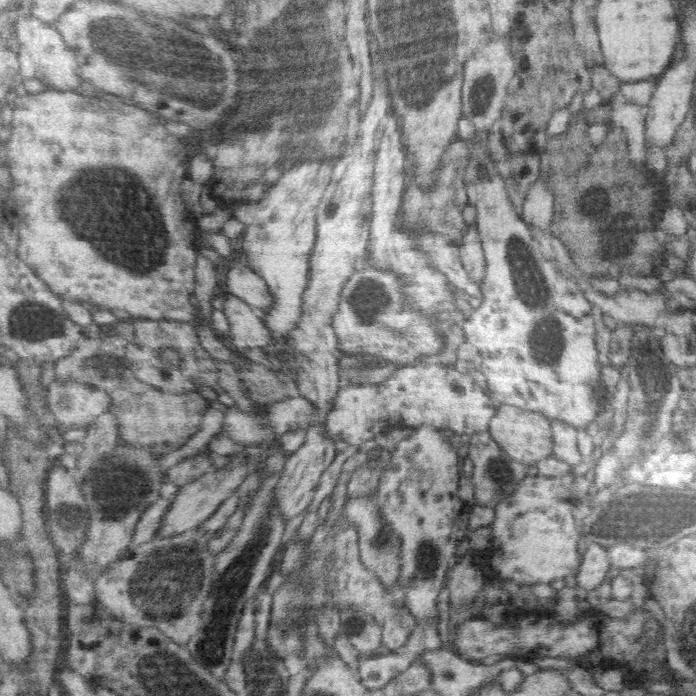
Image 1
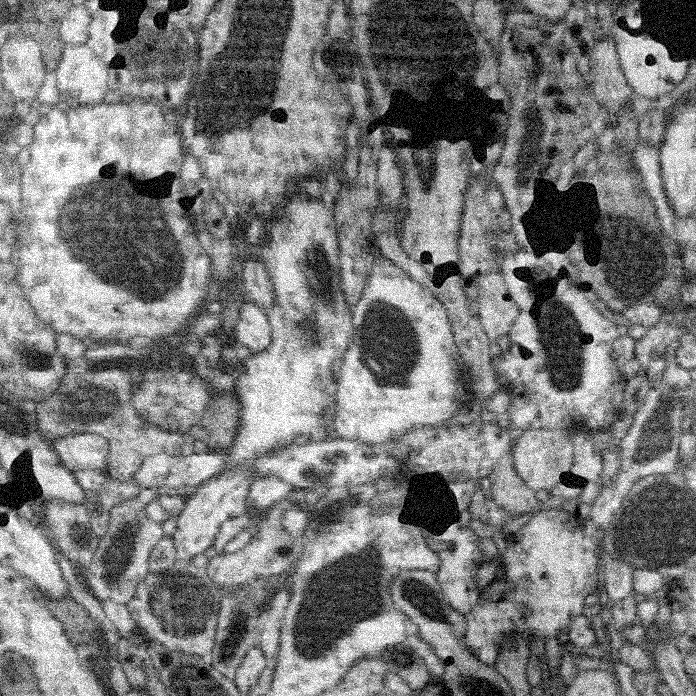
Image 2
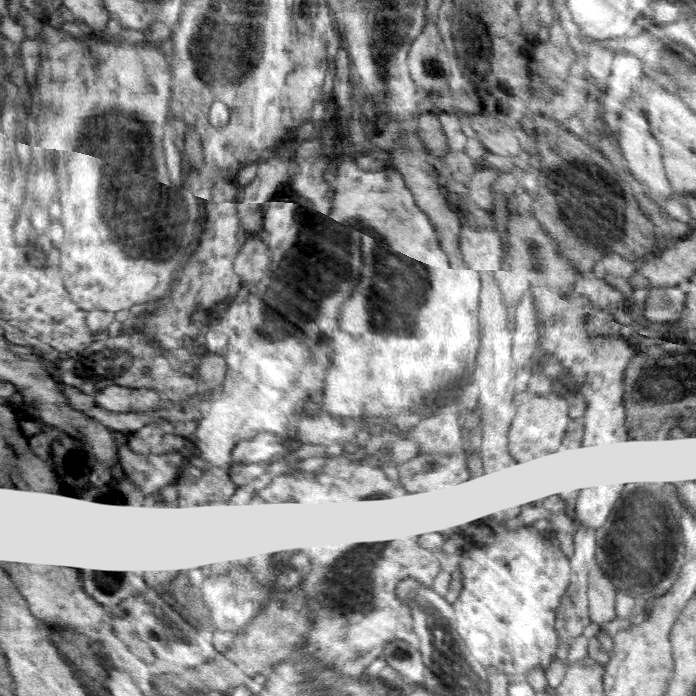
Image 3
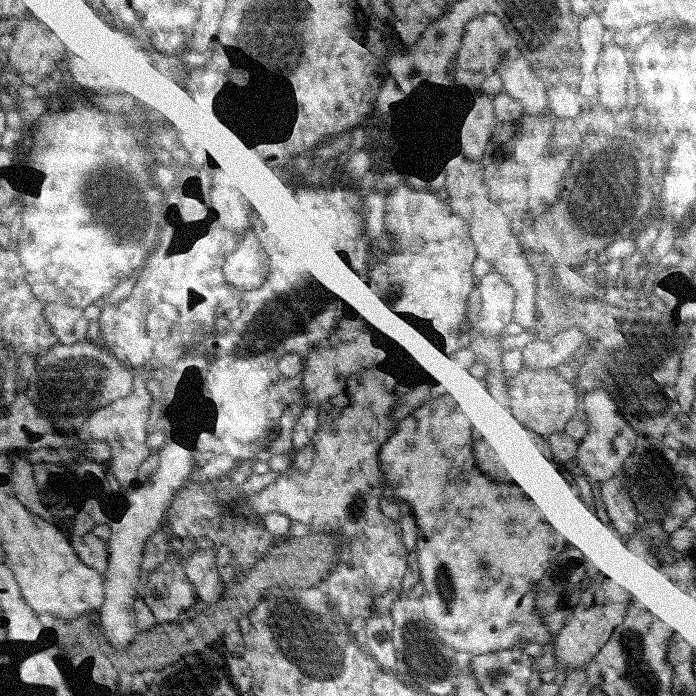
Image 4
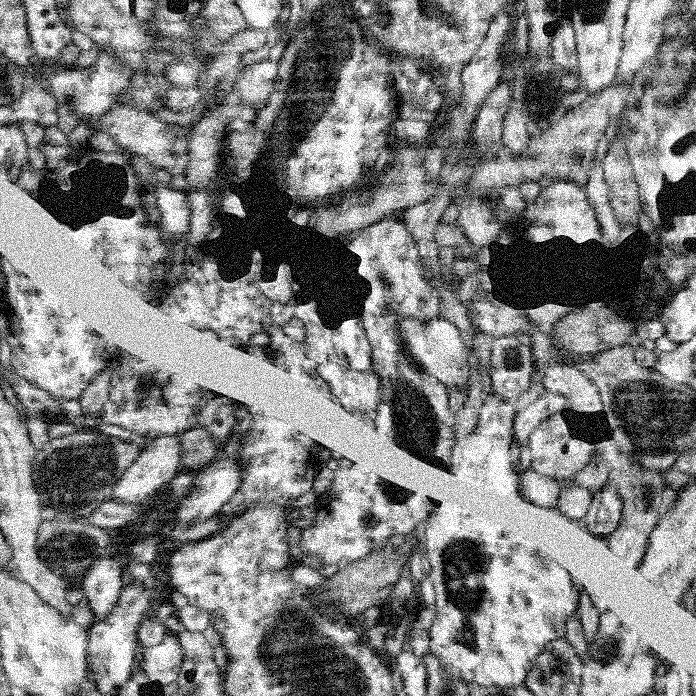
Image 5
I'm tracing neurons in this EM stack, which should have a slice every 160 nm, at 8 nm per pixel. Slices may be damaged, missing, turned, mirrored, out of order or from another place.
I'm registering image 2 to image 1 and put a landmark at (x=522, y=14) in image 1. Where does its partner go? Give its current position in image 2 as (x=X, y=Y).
(x=539, y=39)

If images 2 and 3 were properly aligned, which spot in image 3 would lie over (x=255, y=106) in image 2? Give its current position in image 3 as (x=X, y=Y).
(x=245, y=62)

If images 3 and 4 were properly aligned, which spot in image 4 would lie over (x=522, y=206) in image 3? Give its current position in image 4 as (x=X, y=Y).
(x=538, y=197)

